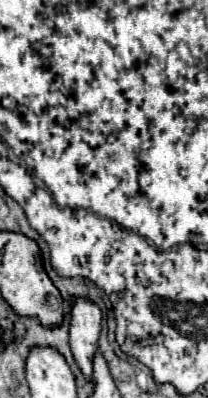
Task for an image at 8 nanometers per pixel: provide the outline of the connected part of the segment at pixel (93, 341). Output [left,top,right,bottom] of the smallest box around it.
[70,299,102,381]

